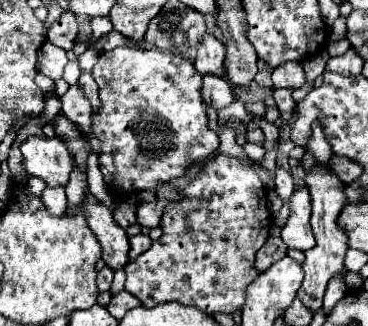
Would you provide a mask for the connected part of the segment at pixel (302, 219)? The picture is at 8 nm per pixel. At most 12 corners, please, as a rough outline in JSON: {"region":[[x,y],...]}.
{"region":[[310,191],[290,197],[290,217],[280,231],[286,247],[308,251],[310,231]]}

